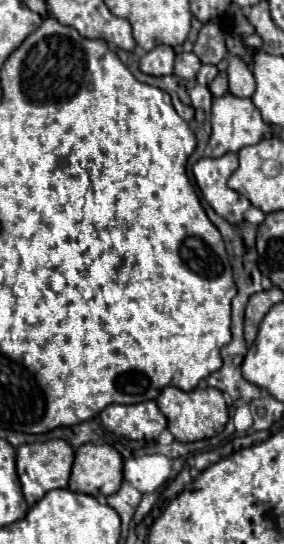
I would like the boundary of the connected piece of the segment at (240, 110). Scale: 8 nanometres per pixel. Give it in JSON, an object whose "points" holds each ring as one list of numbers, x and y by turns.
{"points":[[225,94,225,96,213,100,211,126,213,126,213,134,209,140,209,156,211,158,219,158,227,152,237,154,241,148,253,146,263,138,263,134,267,130,267,124,261,120,261,114,253,106,253,102,249,98,237,98,233,94]]}

